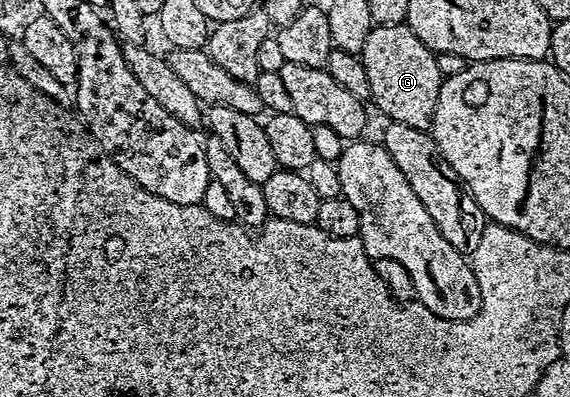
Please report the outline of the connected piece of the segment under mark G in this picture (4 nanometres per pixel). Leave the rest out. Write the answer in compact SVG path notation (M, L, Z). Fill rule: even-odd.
M374 25L360 54L371 88L369 100L396 123L429 130L434 123L436 99L444 80L439 58L412 32L409 25Z

